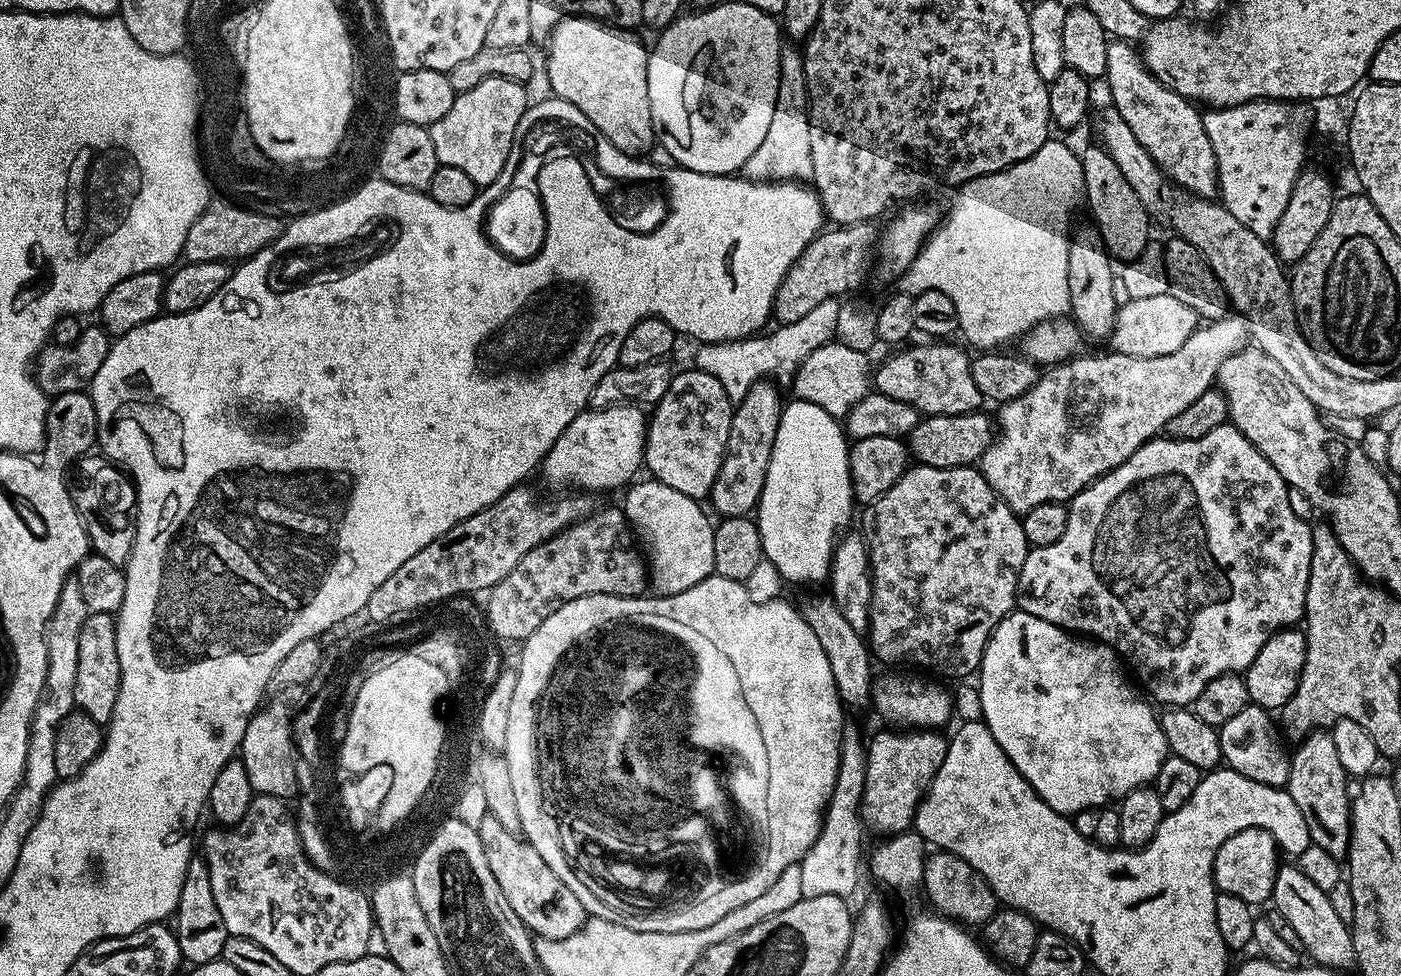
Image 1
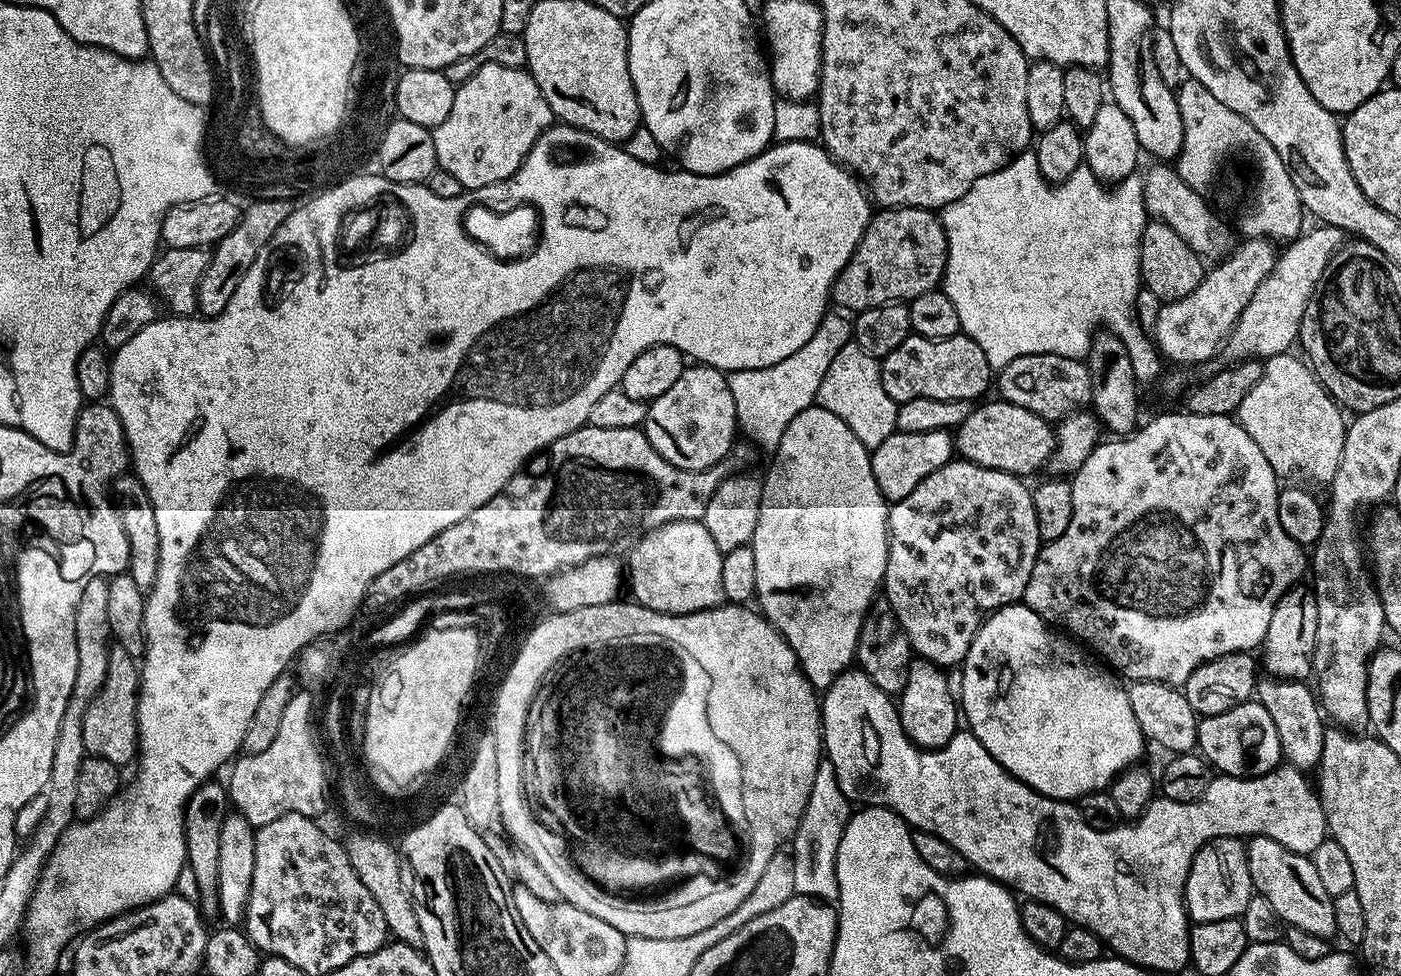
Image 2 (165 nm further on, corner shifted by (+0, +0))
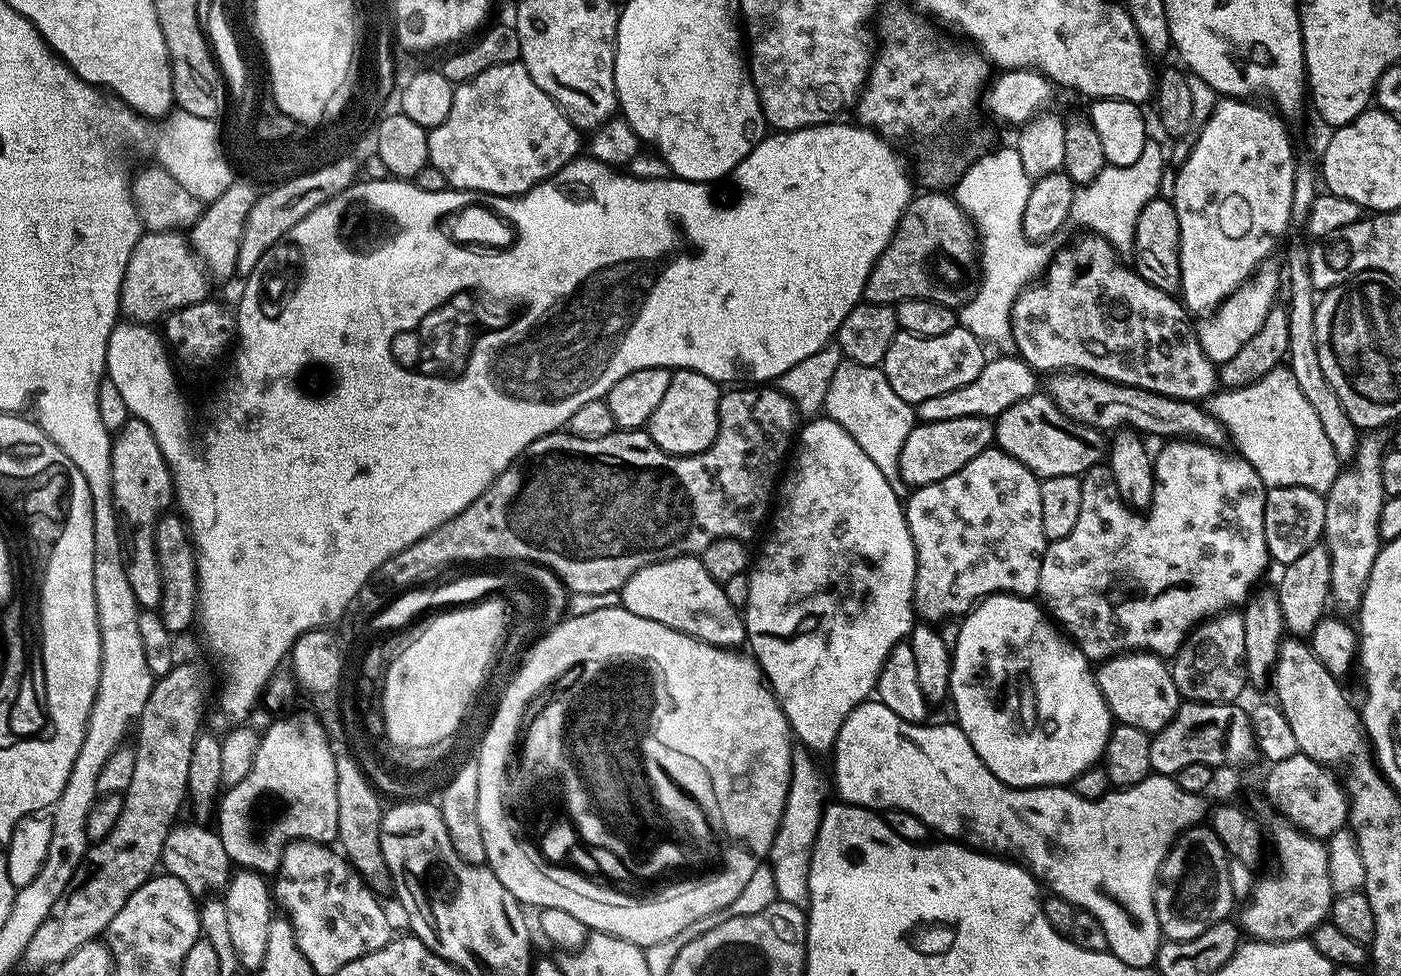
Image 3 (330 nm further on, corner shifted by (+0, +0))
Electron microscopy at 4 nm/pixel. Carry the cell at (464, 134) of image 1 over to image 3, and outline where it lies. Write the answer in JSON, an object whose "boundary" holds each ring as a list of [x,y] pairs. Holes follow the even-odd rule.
{"boundary":[[[517,62],[482,70],[482,74],[466,83],[455,85],[455,90],[454,106],[450,106],[446,122],[428,132],[428,159],[446,174],[446,182],[453,189],[484,192],[488,196],[523,196],[581,155],[581,129],[569,122],[567,114],[536,85],[524,64]]]}

